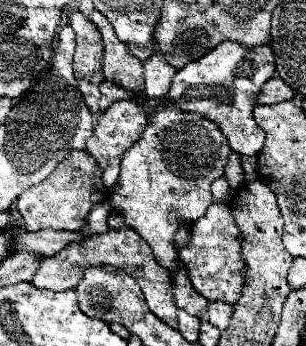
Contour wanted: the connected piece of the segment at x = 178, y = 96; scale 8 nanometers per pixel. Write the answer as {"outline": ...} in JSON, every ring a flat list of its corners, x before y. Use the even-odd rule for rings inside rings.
{"outline":[[223,42,201,60,195,60,193,64,177,70,171,90,167,94,167,102,179,110,205,116,207,120,217,124,235,152,245,156,257,156,263,146,265,132,261,132,261,128,257,126,253,118,253,108,257,106,257,96,261,94,263,84,273,74,275,56,269,46,243,48,235,42]]}

